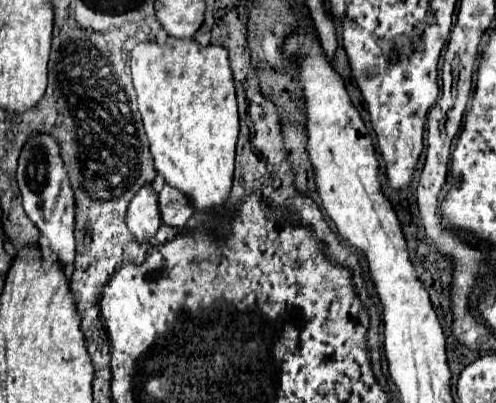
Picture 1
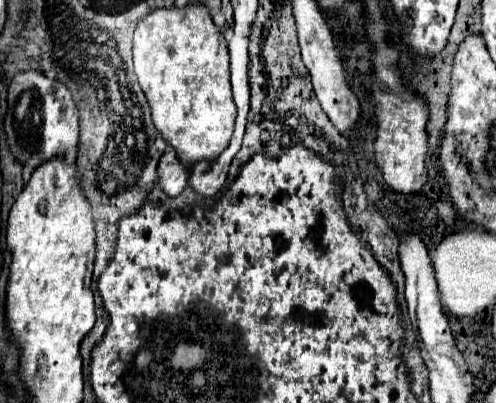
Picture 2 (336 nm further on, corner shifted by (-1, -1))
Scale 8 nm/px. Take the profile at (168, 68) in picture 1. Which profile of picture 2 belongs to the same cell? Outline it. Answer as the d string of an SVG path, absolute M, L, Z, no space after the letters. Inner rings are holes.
M204 5L186 7L158 7L150 15L142 17L134 31L134 73L150 103L152 119L162 137L178 151L178 159L186 165L194 165L200 159L214 159L232 139L232 127L236 119L236 107L232 101L228 49L222 31L214 25Z

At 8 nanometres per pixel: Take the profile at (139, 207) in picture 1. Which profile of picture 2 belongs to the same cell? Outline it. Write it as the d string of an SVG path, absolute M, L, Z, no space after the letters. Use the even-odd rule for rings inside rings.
M168 149L162 159L160 159L160 165L158 165L158 177L160 177L160 183L164 187L164 191L170 195L170 197L176 197L184 191L186 183L188 183L188 165L182 165L182 161L178 159L176 151L174 149Z

